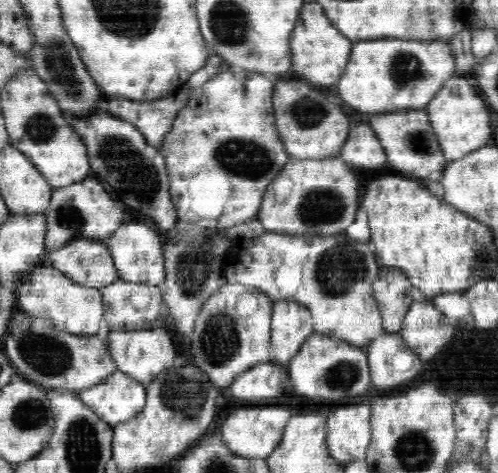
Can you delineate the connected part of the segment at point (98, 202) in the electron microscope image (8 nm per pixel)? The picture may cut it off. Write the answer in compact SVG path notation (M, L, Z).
M82 179L82 182L62 188L54 188L47 209L44 211L48 230L45 236L46 252L66 246L75 241L102 241L120 228L124 212L116 206L112 196L102 188L100 181Z

